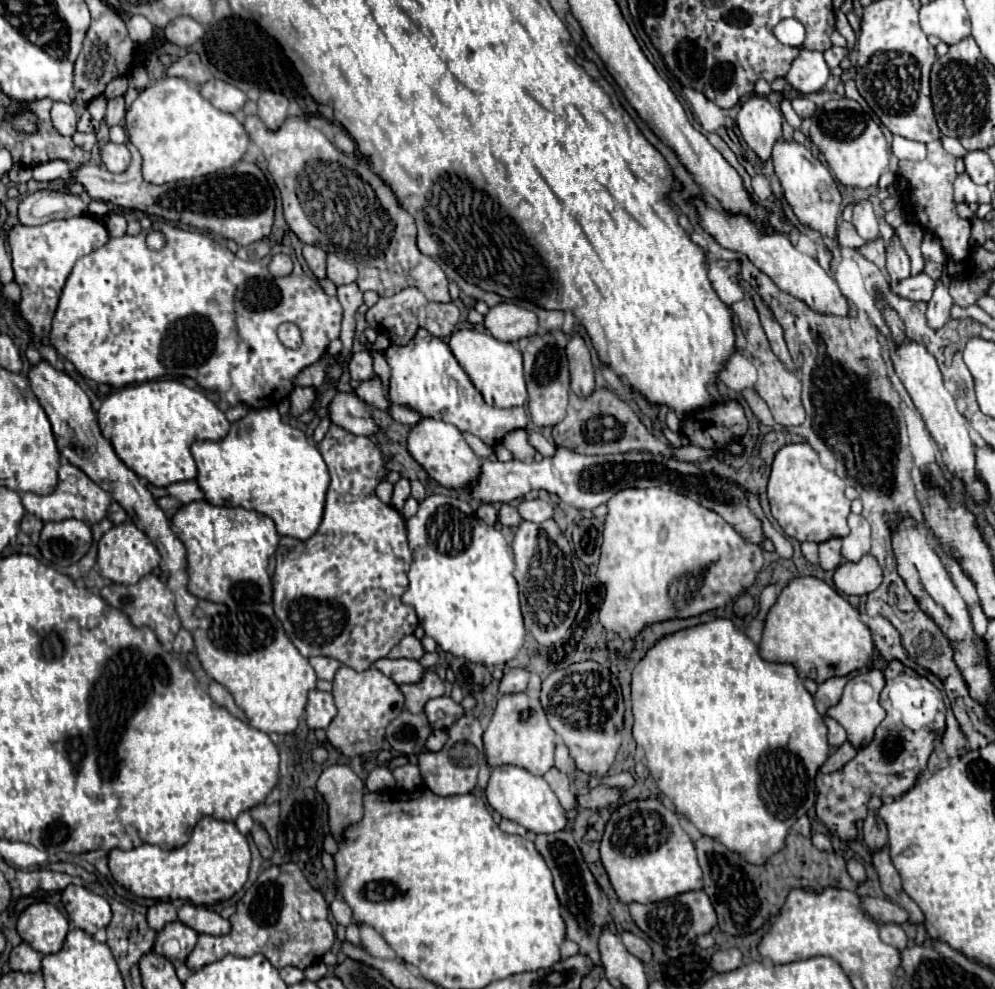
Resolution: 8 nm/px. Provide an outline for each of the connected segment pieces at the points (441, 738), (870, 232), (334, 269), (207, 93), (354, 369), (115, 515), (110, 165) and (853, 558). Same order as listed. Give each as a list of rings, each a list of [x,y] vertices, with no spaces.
[[[432,730],[432,734],[428,736],[428,742],[426,742],[426,748],[432,750],[432,752],[436,752],[436,750],[440,750],[440,748],[444,746],[446,738],[448,738],[448,736],[446,736],[444,730]]]
[[[862,200],[862,202],[856,202],[854,206],[854,216],[852,216],[852,224],[854,228],[858,230],[858,234],[864,238],[864,240],[876,240],[880,234],[878,234],[878,218],[874,214],[874,208],[868,200]]]
[[[328,254],[328,278],[336,284],[336,286],[342,286],[342,284],[352,284],[356,280],[358,272],[352,264],[348,264],[346,260],[334,256],[334,254]]]
[[[210,80],[210,82],[206,82],[204,86],[200,86],[200,92],[218,110],[228,112],[228,114],[240,112],[244,108],[246,100],[248,100],[248,96],[242,90],[238,90],[236,86],[230,86],[226,82],[222,82],[222,80]]]
[[[368,350],[352,354],[352,360],[350,360],[348,368],[350,368],[350,376],[352,376],[352,380],[366,382],[366,380],[376,378],[376,372],[374,372],[374,368],[372,368],[372,356],[370,356]]]
[[[118,502],[110,504],[110,508],[108,508],[108,520],[112,524],[122,524],[126,520],[126,512],[124,512],[124,508]]]
[[[106,142],[100,150],[102,162],[110,172],[124,172],[130,164],[130,152],[126,148],[126,144],[114,144],[114,142]]]
[[[862,514],[848,516],[850,534],[842,538],[842,556],[848,562],[858,562],[864,554],[870,552],[870,526]]]

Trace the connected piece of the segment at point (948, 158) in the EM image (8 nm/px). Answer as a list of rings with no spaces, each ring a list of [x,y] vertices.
[[[940,140],[928,142],[928,156],[922,162],[908,162],[908,160],[898,162],[898,188],[908,222],[916,222],[920,228],[934,234],[950,260],[964,262],[972,254],[970,220],[962,220],[956,214],[956,202],[952,198],[952,182],[956,180],[958,174],[954,170],[954,164],[956,158],[942,148]]]

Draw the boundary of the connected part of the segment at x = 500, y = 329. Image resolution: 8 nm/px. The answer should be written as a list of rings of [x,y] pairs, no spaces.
[[[504,302],[490,308],[484,318],[484,326],[496,340],[516,344],[520,338],[536,334],[538,320],[534,312]]]

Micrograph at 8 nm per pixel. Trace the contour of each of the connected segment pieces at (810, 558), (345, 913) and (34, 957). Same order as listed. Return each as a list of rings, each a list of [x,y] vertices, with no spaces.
[[[806,541],[801,544],[801,551],[808,562],[819,565],[818,544]]]
[[[336,898],[336,900],[332,902],[330,910],[332,910],[332,914],[334,914],[334,918],[336,918],[336,922],[338,922],[340,926],[346,928],[346,926],[352,922],[352,910],[350,910],[350,906],[348,906],[344,900]]]
[[[26,942],[12,948],[10,960],[8,960],[10,968],[18,972],[40,972],[40,962],[42,962],[42,956],[36,950],[32,950],[30,944]]]

